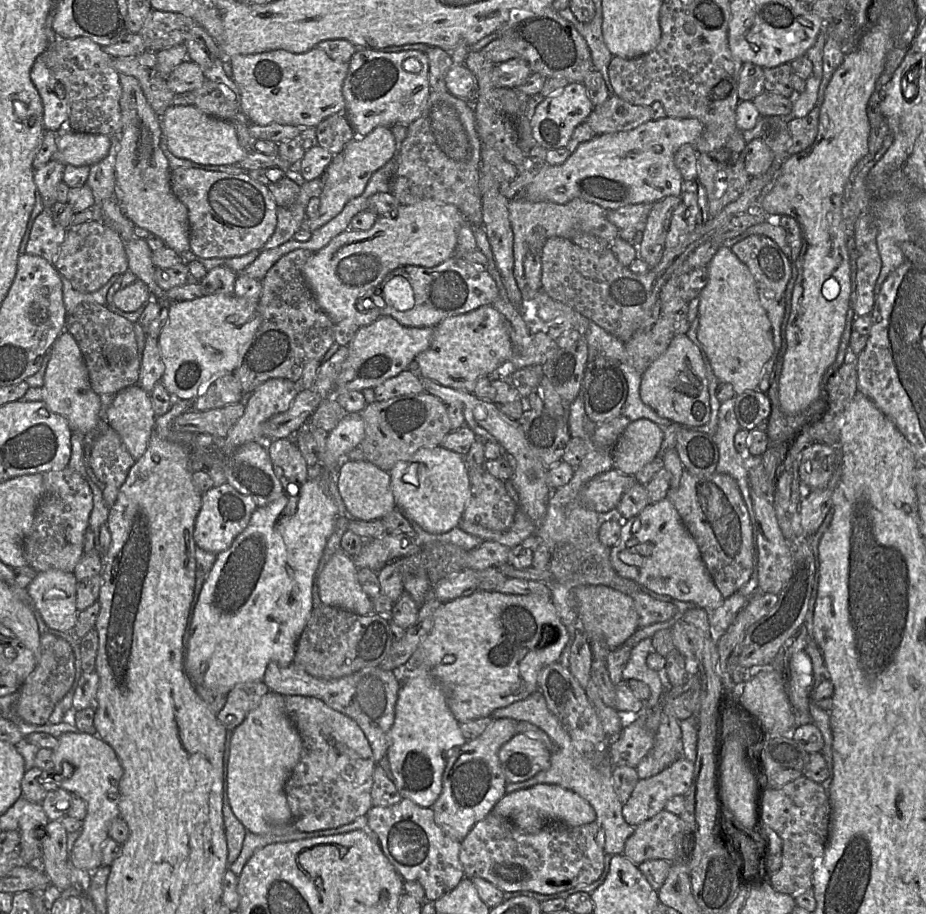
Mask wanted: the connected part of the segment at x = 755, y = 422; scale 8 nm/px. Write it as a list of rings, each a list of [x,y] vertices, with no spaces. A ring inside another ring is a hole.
[[[747,390],[735,396],[735,414],[741,426],[748,431],[762,427],[771,413],[771,401],[767,393]]]

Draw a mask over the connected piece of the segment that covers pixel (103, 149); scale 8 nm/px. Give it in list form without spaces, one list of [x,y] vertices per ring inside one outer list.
[[[64,128],[58,133],[57,150],[52,159],[64,165],[91,166],[107,156],[110,146],[111,138],[107,135]]]

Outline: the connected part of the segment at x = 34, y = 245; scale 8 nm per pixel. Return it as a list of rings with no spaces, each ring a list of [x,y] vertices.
[[[44,208],[32,225],[25,253],[40,256],[52,263],[66,231],[54,221],[52,209]]]

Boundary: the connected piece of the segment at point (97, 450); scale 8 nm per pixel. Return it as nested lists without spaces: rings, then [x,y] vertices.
[[[100,419],[94,428],[94,434],[90,466],[97,478],[106,486],[103,498],[110,509],[136,460],[107,420]]]

